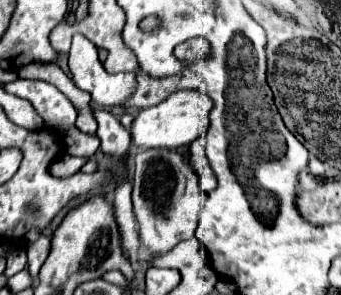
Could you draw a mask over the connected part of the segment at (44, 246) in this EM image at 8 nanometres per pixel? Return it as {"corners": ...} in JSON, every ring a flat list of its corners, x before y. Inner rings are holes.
{"corners":[[39,237,39,239,29,247,29,275,31,275,31,277,37,277,41,265,45,263,47,249,49,249,49,239,47,239,47,237]]}

